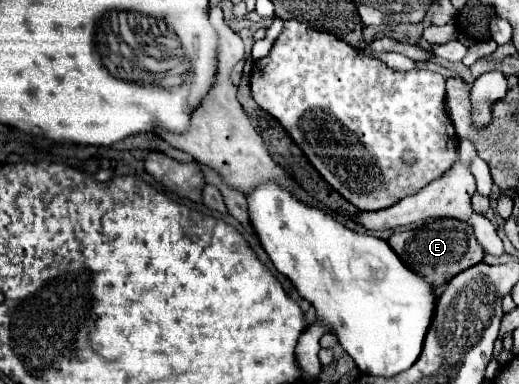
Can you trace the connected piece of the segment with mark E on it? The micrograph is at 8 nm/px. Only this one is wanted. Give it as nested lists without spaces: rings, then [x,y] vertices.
[[[438,218],[414,230],[394,232],[388,244],[410,270],[418,272],[420,276],[426,276],[430,282],[434,282],[436,288],[440,288],[444,282],[454,278],[456,274],[464,272],[466,268],[482,262],[484,258],[484,250],[474,238],[474,228],[468,222],[452,220],[452,218]]]

